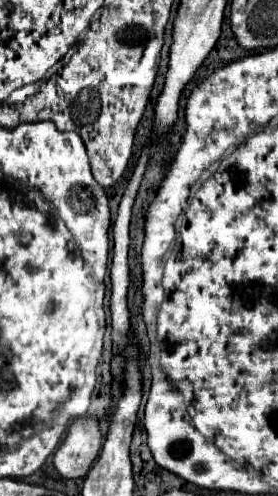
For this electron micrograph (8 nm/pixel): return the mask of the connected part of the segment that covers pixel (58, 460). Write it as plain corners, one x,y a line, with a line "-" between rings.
79,419
69,427
63,445
53,455
53,463
55,469
67,479
85,477
85,473
97,459
99,451
101,451
99,421

